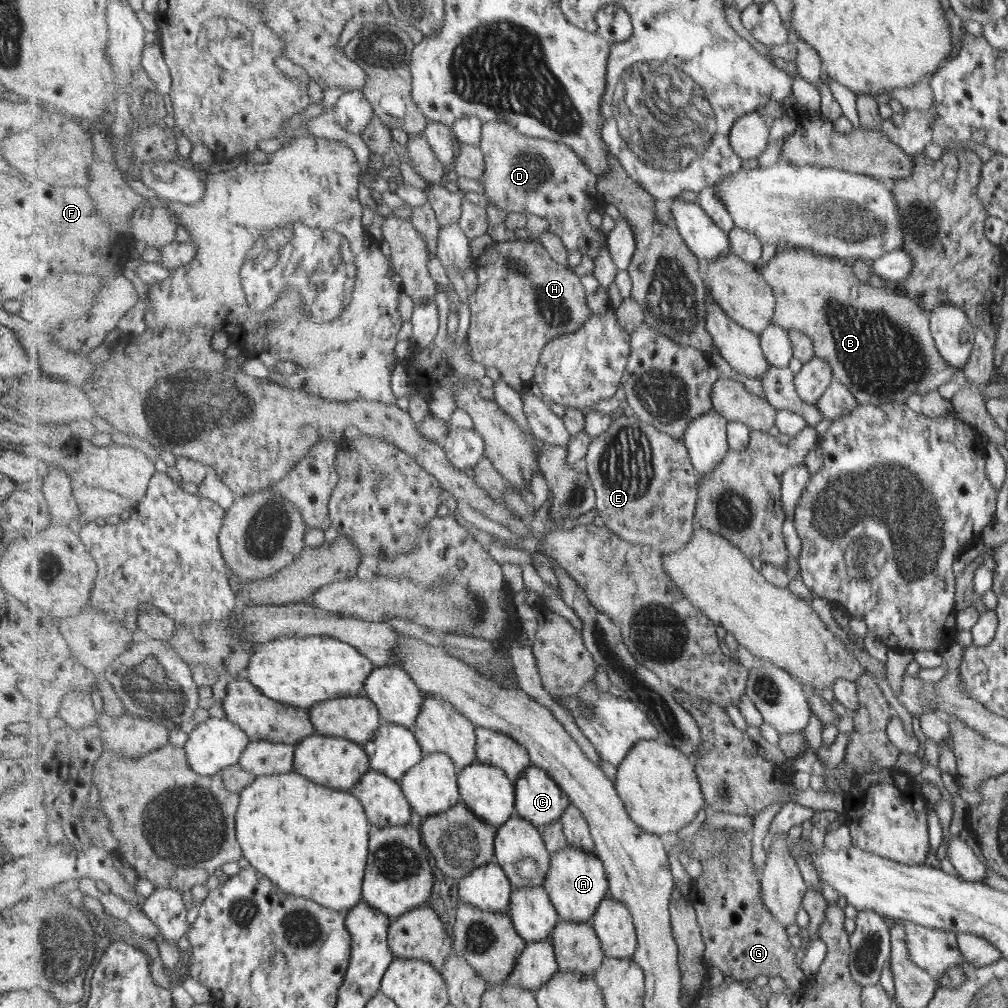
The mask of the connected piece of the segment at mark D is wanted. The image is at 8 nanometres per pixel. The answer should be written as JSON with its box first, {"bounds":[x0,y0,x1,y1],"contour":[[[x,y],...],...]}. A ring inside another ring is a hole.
{"bounds":[480,121,608,261],"contour":[[[493,121],[483,123],[480,147],[485,155],[485,176],[480,179],[483,185],[482,195],[487,196],[489,202],[507,212],[524,214],[526,211],[533,217],[548,219],[549,229],[561,238],[567,250],[578,250],[593,261],[597,260],[597,257],[601,255],[603,245],[608,245],[608,233],[589,224],[591,210],[603,204],[597,188],[598,176],[581,160],[581,156],[569,144],[525,137],[507,122]]]}

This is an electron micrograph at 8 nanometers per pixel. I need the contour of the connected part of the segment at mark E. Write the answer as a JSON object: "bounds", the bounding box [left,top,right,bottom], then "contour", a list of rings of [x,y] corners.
{"bounds":[585,414,701,554],"contour":[[[622,414],[607,432],[592,438],[585,459],[587,474],[596,490],[597,512],[613,532],[631,543],[649,545],[662,554],[680,551],[691,542],[701,475],[692,464],[689,447],[682,437],[673,437],[635,415],[627,417]]]}

